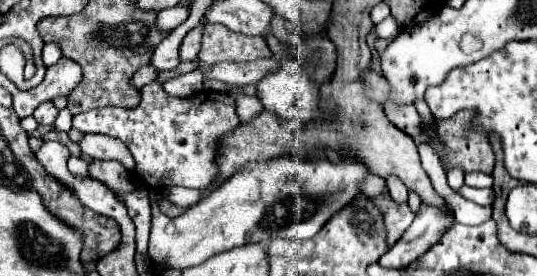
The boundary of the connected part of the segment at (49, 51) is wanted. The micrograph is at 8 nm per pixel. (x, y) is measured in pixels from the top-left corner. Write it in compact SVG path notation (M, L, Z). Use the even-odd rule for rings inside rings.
M44 44L42 60L44 60L44 64L46 64L46 66L56 64L60 58L62 58L62 52L60 52L60 48L58 48L56 44Z

